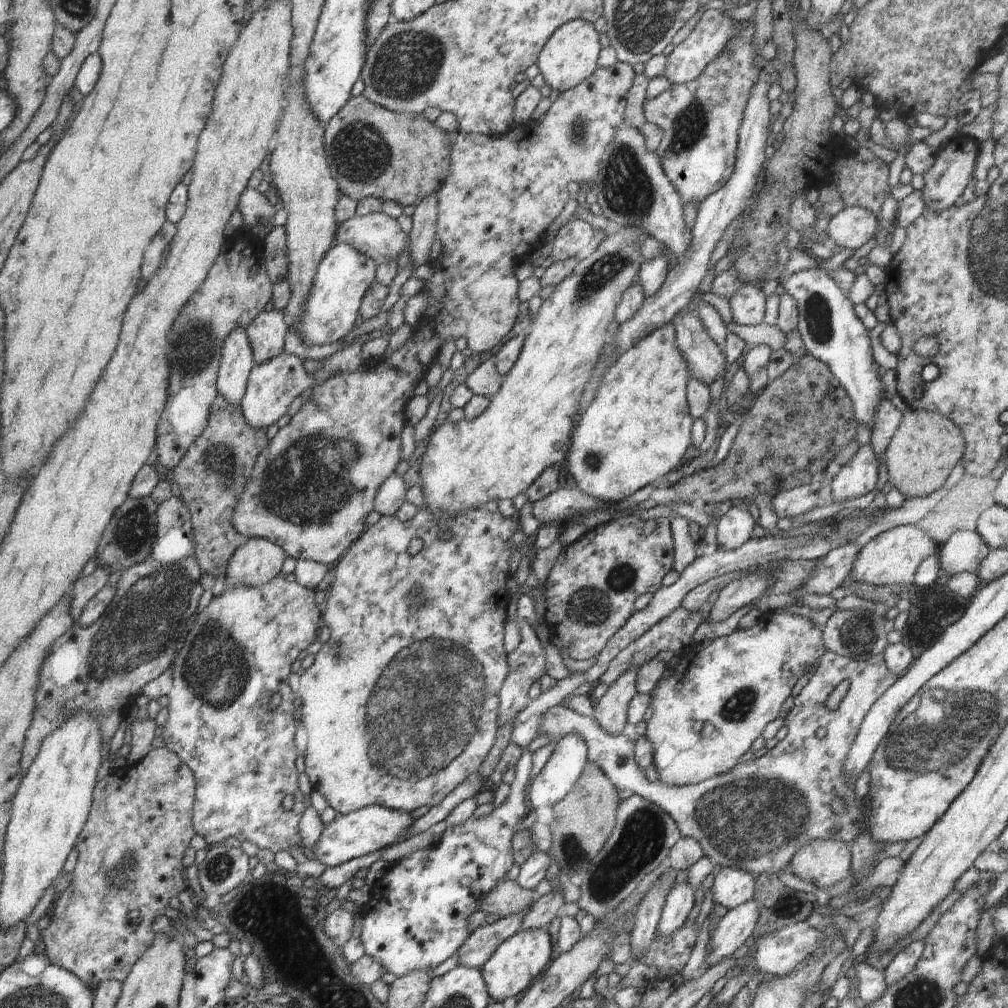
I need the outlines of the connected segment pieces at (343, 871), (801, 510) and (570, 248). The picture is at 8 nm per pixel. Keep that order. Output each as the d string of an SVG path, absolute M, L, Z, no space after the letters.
M382 848L382 850L376 850L371 854L366 854L349 862L343 863L336 867L328 867L326 871L318 878L318 882L326 888L332 888L332 890L340 889L340 887L354 877L356 873L361 869L368 869L372 864L379 860L379 856L388 848Z
M810 483L792 488L773 495L770 508L774 510L774 514L779 519L786 517L795 518L798 515L806 514L810 510L824 505L824 499L820 498L820 495L816 494L816 492L810 490Z
M580 219L568 221L555 233L549 257L554 263L561 263L576 257L578 252L582 252L590 244L594 234L590 223Z

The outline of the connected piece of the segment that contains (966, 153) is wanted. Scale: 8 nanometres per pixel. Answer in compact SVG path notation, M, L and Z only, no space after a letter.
M956 134L946 146L937 149L936 162L934 166L924 174L924 187L922 190L922 200L926 207L934 212L946 210L952 205L956 205L956 200L964 194L968 183L974 178L974 164L979 152L979 143L972 137Z

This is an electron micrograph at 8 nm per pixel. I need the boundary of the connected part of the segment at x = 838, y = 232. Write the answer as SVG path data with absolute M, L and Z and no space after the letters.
M846 207L830 218L823 239L838 249L857 249L876 234L876 216L870 210Z

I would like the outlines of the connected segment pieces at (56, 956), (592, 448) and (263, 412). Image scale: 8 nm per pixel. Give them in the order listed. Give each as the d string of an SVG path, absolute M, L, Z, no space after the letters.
M166 746L161 749L152 749L138 764L127 764L123 767L113 769L105 778L97 782L93 792L92 806L84 823L84 828L80 832L75 849L79 852L79 857L74 867L74 877L62 894L56 896L54 904L54 915L48 918L48 924L42 927L41 936L44 942L44 952L50 962L62 967L82 980L84 986L91 992L95 992L104 980L120 980L124 982L131 968L136 961L146 952L146 949L153 943L155 932L152 930L152 922L160 915L164 915L164 909L168 908L170 898L178 896L187 886L186 870L183 866L183 856L185 850L190 847L190 840L195 835L192 822L193 804L195 801L195 778L194 773L186 766L181 758L168 750Z
M671 321L624 351L607 370L594 398L576 421L564 466L585 495L604 502L620 502L675 469L692 444L690 433L694 419L687 403L687 384L691 376L685 358L677 349L675 332Z
M285 351L280 353L277 357L270 359L269 361L259 363L251 368L247 387L245 390L244 398L241 400L241 409L243 412L243 417L245 421L254 429L267 429L268 426L278 422L284 414L288 412L288 406L292 404L292 401L296 396L300 396L307 388L313 388L314 385L319 385L325 380L328 380L332 373L320 373L317 377L310 376L304 371L302 367L303 360L301 360L298 355L287 354Z

